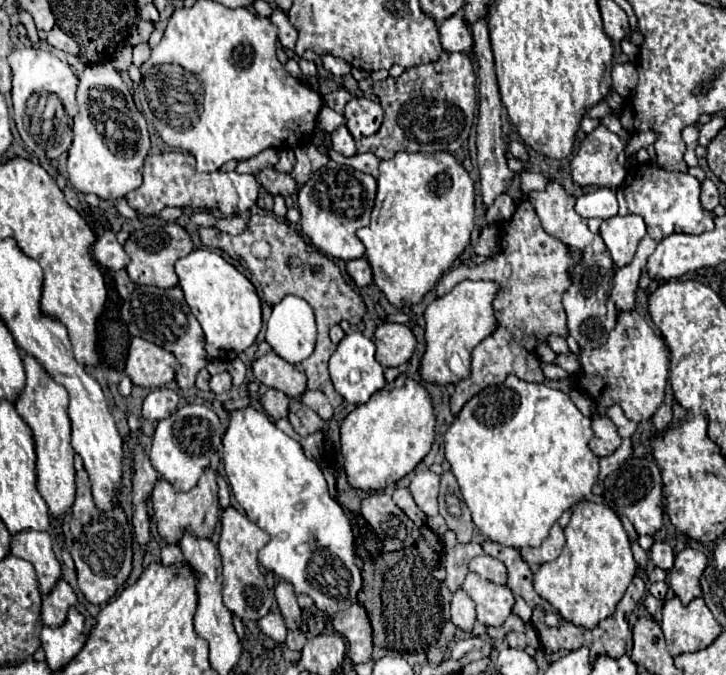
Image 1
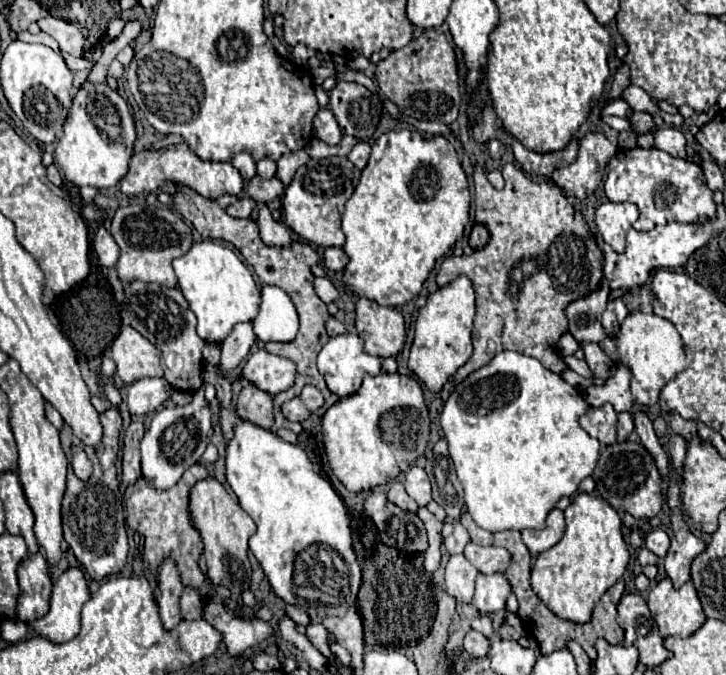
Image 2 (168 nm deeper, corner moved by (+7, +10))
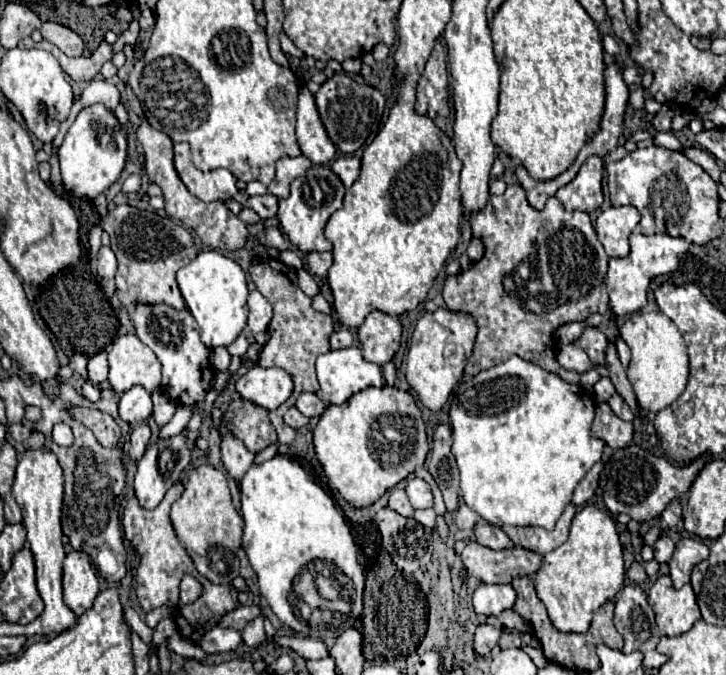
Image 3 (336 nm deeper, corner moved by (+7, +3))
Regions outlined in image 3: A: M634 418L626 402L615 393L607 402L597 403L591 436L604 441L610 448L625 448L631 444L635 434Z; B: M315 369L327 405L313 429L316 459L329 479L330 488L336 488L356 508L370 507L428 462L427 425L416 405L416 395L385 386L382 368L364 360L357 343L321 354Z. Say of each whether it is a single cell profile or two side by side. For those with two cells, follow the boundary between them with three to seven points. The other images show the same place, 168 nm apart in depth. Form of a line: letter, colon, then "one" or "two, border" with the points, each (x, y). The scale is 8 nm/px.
A: two, border (607, 402), (609, 408), (616, 415), (631, 423)
B: two, border (384, 386), (376, 387), (371, 385), (364, 387), (343, 403), (327, 405)

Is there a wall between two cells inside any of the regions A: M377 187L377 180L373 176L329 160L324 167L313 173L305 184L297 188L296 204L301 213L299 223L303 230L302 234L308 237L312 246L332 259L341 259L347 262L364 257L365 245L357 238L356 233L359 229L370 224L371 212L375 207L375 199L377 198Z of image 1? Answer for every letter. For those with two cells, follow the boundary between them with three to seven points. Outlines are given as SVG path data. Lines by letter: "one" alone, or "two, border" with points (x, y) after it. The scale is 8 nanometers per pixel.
A: one

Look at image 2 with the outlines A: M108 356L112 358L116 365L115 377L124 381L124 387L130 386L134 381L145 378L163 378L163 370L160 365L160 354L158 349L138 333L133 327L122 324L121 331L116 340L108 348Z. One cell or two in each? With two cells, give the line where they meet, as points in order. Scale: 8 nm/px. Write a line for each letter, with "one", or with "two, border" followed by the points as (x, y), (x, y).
A: one

